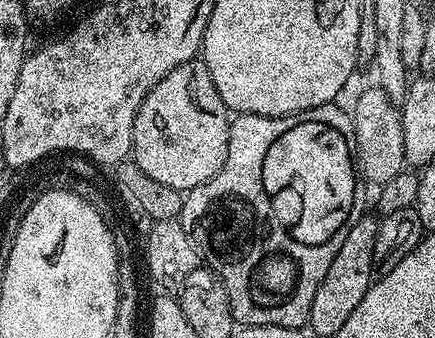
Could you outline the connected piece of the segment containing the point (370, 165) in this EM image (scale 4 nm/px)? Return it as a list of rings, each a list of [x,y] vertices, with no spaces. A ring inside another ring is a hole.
[[[370,84],[354,100],[351,117],[356,169],[364,181],[366,178],[367,181],[374,182],[374,187],[380,188],[387,180],[391,180],[396,174],[406,169],[400,109],[387,96],[387,92],[381,90],[380,86]]]

